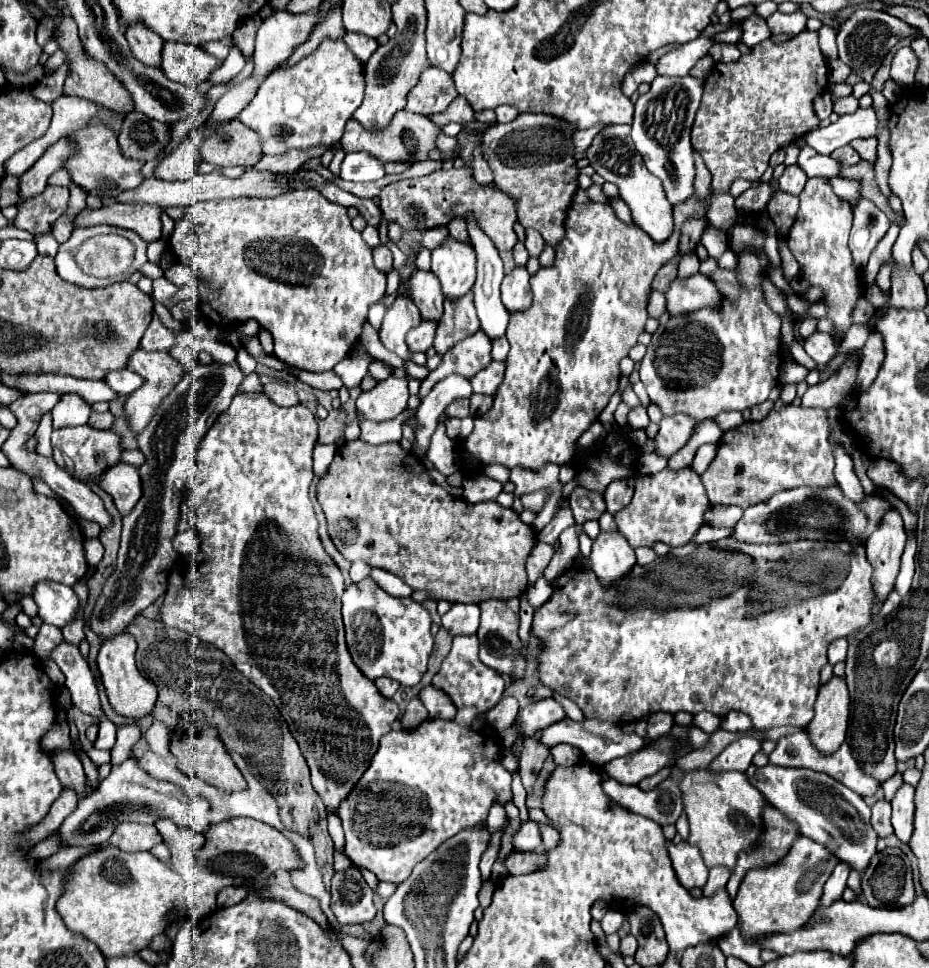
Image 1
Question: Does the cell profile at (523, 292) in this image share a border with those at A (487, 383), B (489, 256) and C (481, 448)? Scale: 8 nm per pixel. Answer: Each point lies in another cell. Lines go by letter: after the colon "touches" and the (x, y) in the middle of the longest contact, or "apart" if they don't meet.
A: apart
B: touches (500, 296)
C: touches (532, 299)

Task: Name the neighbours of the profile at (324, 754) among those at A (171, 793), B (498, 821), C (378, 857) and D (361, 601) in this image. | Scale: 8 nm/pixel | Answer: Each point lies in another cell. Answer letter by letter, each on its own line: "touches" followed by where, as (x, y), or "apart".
A: apart
B: apart
C: touches (363, 773)
D: touches (346, 642)

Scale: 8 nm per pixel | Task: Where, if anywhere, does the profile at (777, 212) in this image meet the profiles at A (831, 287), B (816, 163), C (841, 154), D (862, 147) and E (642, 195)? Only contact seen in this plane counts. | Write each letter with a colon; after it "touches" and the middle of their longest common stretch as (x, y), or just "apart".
A: touches (794, 218)
B: apart
C: apart
D: apart
E: apart

